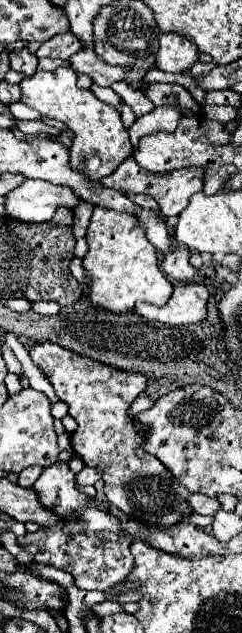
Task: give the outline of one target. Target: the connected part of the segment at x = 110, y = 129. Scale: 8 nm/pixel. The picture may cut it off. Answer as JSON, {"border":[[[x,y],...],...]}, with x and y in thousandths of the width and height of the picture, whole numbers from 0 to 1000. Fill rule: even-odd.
{"border":[[[240,106],[231,112],[149,112],[132,122],[83,128],[91,153],[83,160],[182,185],[240,188],[289,201],[306,223],[289,232],[289,264],[347,273],[380,286],[413,286],[455,276],[488,258],[545,245],[545,226],[529,223],[529,207],[504,197],[496,179],[446,163],[388,153],[372,141],[314,137],[314,115],[281,106]]]}

